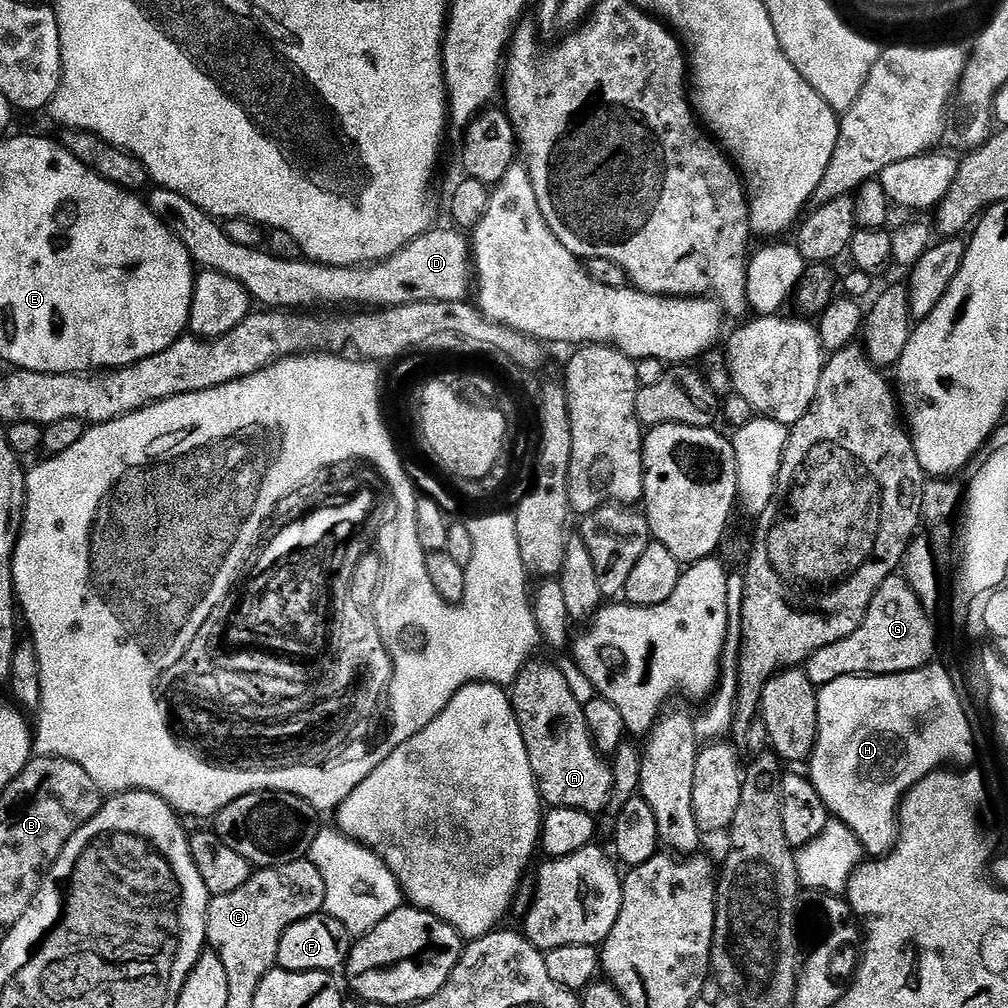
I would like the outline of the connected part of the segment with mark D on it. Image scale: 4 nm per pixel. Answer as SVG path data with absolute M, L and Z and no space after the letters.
M156 186L151 189L153 192L146 196L146 203L148 208L152 213L156 215L164 223L165 226L172 232L172 235L176 237L179 241L179 244L183 248L184 252L188 254L192 258L193 261L197 265L200 264L207 270L209 273L217 272L220 276L229 276L232 280L237 280L238 283L241 284L243 291L247 293L249 297L253 301L256 300L257 305L267 306L272 310L304 310L307 304L364 304L360 306L371 306L376 310L383 310L385 308L397 308L398 306L402 306L403 304L413 304L414 302L422 302L423 300L450 300L453 302L460 302L465 299L464 296L469 295L470 292L470 244L467 239L464 240L460 236L451 236L448 232L435 232L435 230L429 231L427 234L421 234L417 236L415 239L410 239L406 244L400 246L396 249L395 252L390 256L385 256L384 259L375 261L370 264L366 264L363 266L345 266L343 264L317 264L307 258L299 258L300 260L283 260L280 256L271 256L270 253L264 252L265 250L261 250L260 248L247 248L246 246L238 246L238 242L230 242L226 238L226 234L224 233L223 227L213 217L209 216L207 212L204 212L200 208L196 208L194 206L194 202L190 202L186 198L182 198L182 194L178 194L177 192L171 192L170 190L166 190L165 188Z

